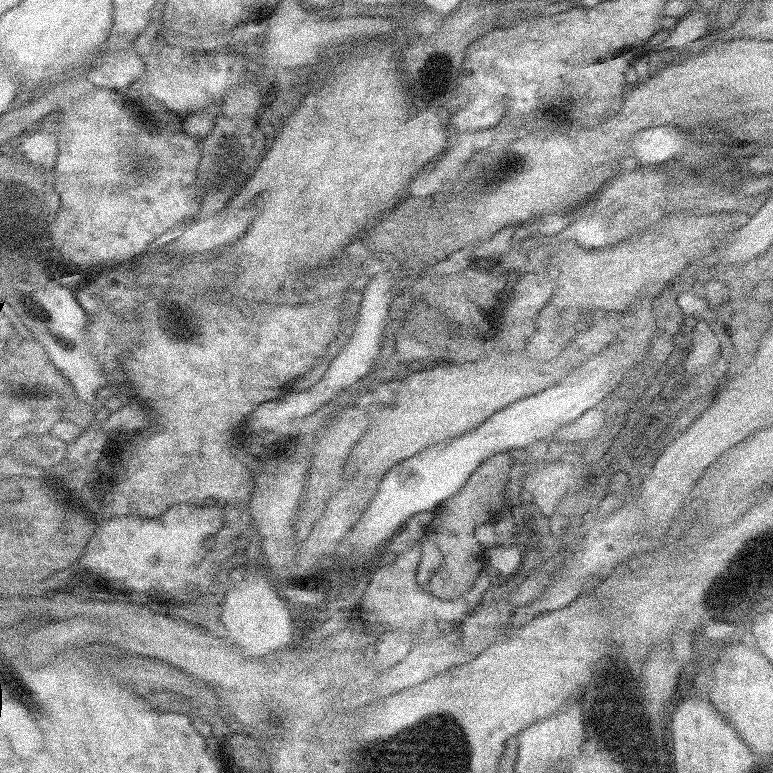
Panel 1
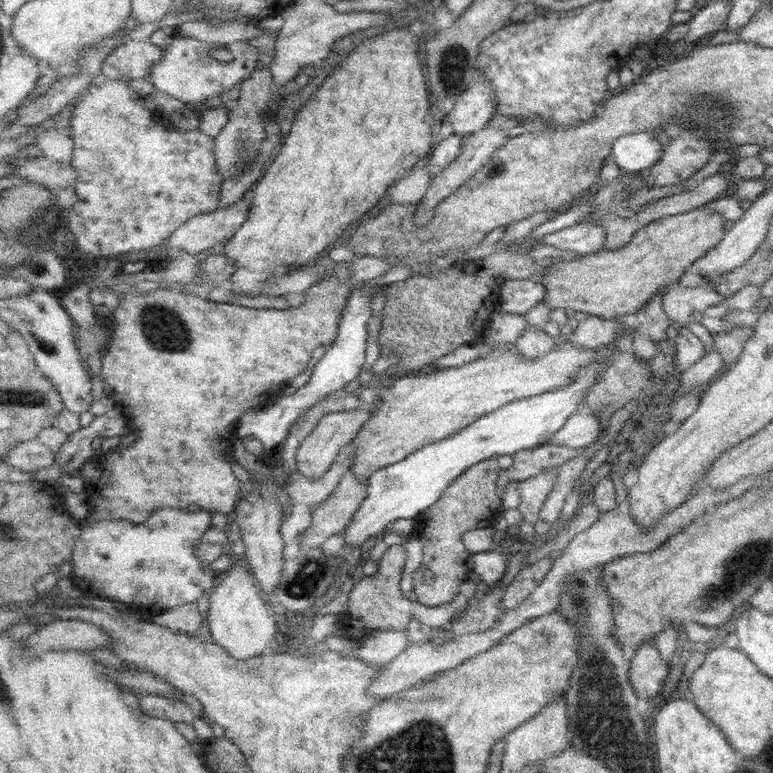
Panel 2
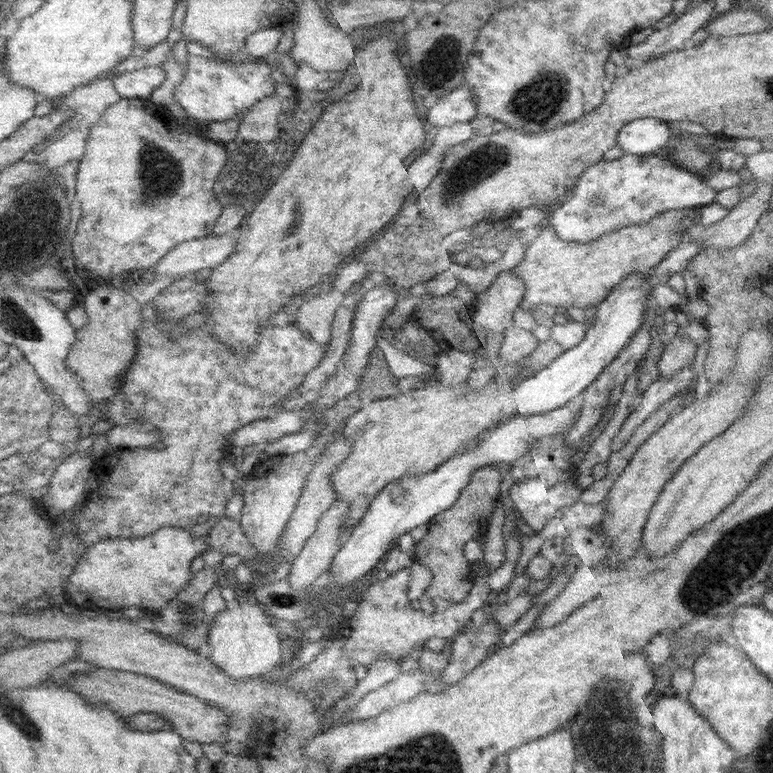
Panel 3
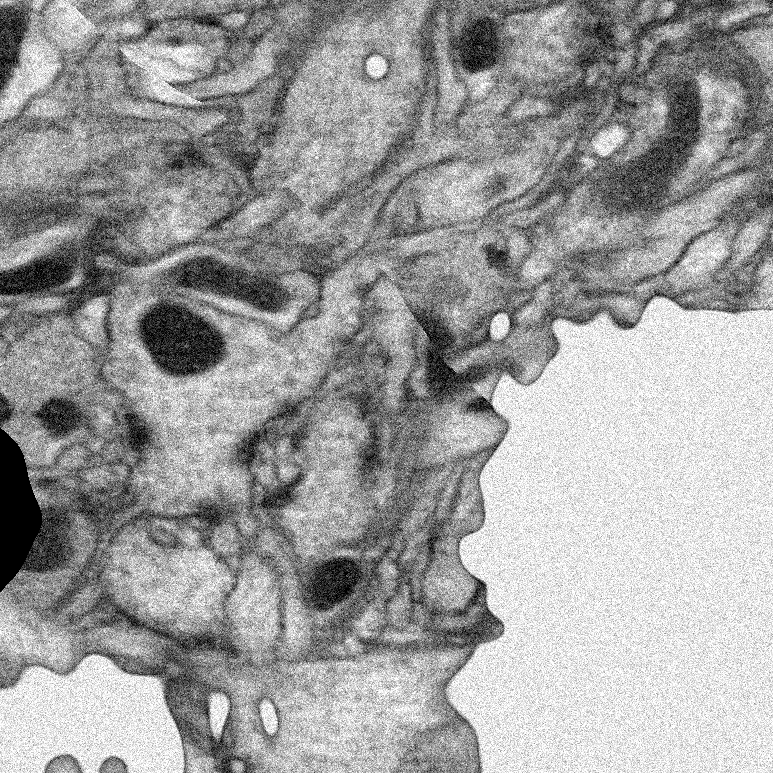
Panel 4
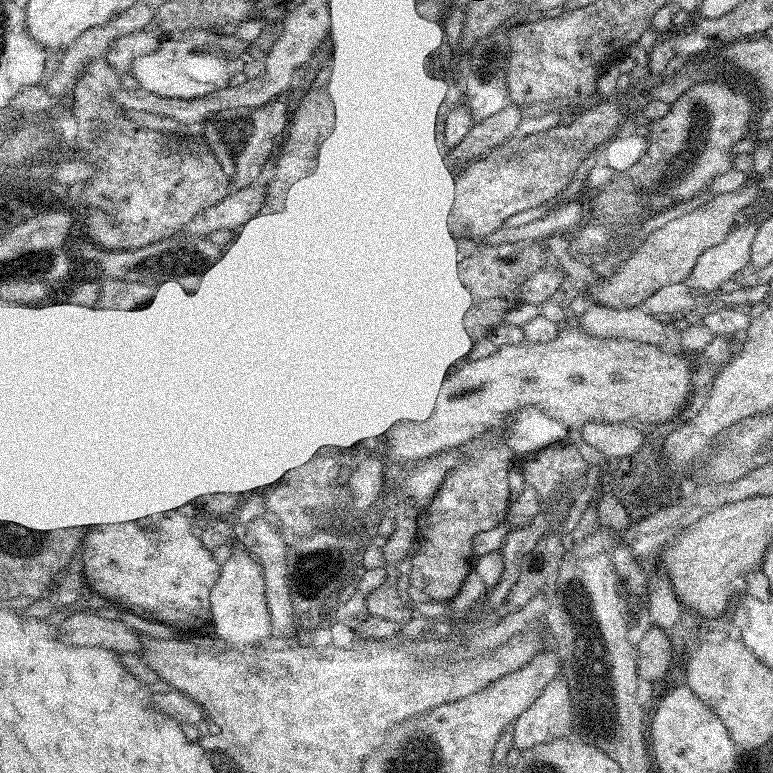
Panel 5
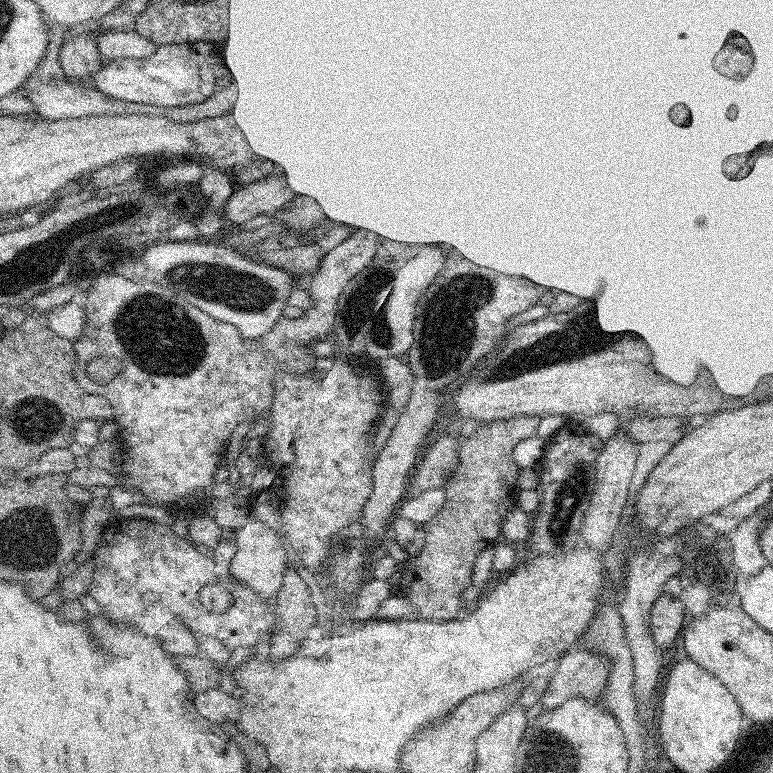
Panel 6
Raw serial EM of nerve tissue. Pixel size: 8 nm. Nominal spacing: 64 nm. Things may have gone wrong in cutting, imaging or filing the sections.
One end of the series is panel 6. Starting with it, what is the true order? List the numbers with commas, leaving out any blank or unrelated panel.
6, 4, 5, 2, 1, 3

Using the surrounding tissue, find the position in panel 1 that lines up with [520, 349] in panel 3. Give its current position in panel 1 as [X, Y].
[542, 356]

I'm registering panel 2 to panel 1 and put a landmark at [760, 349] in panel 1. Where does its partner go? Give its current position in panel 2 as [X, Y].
[744, 355]

